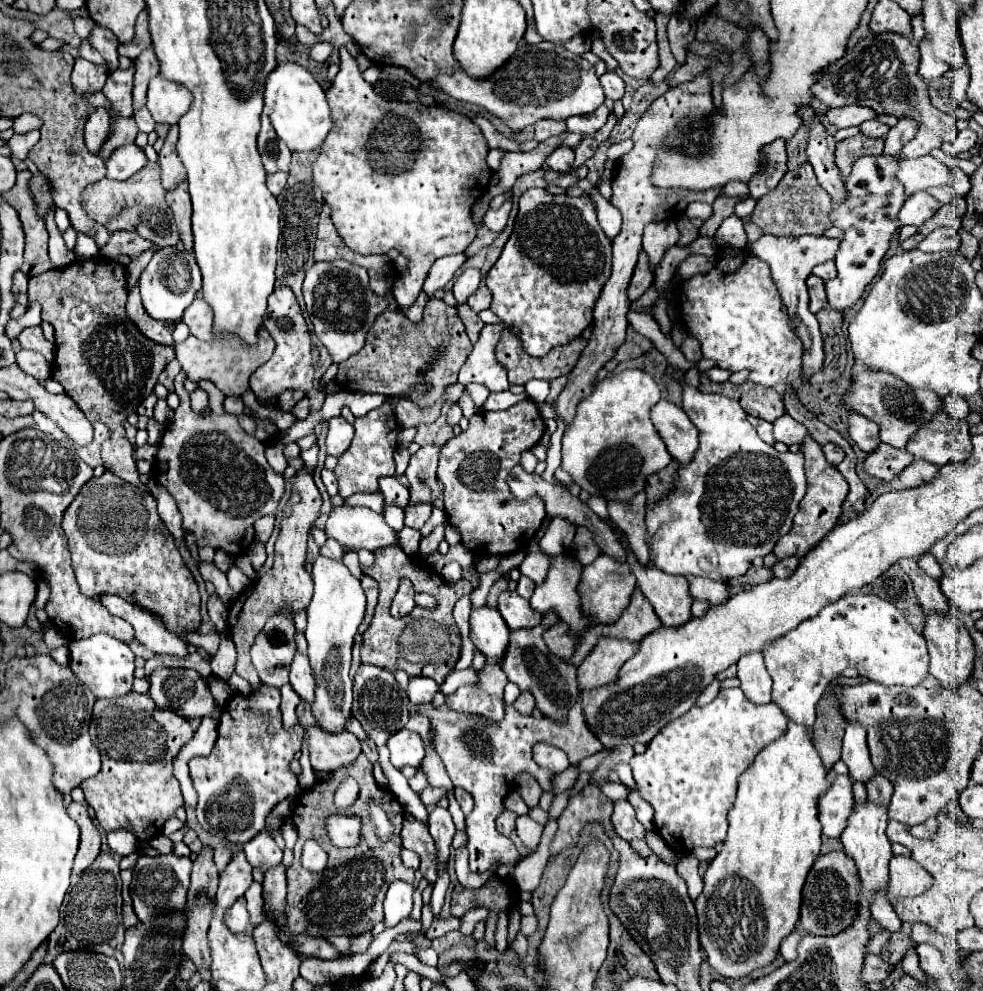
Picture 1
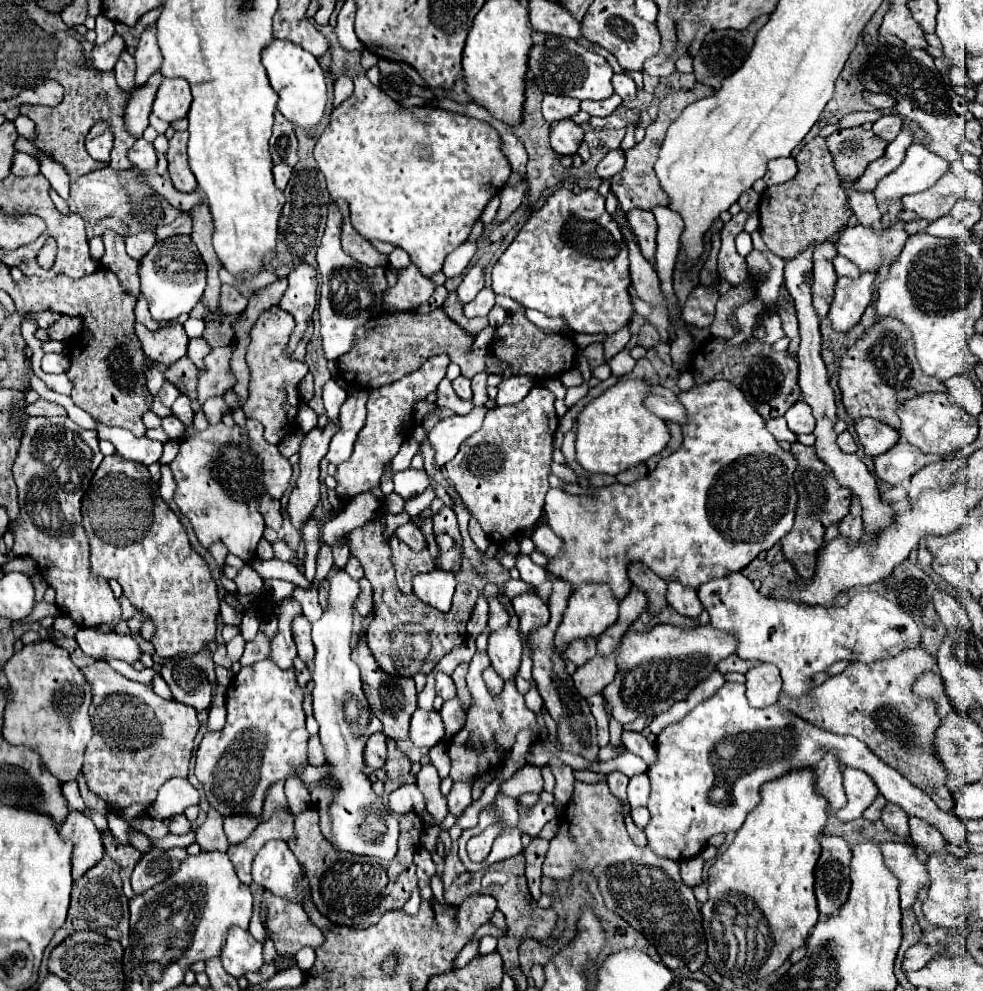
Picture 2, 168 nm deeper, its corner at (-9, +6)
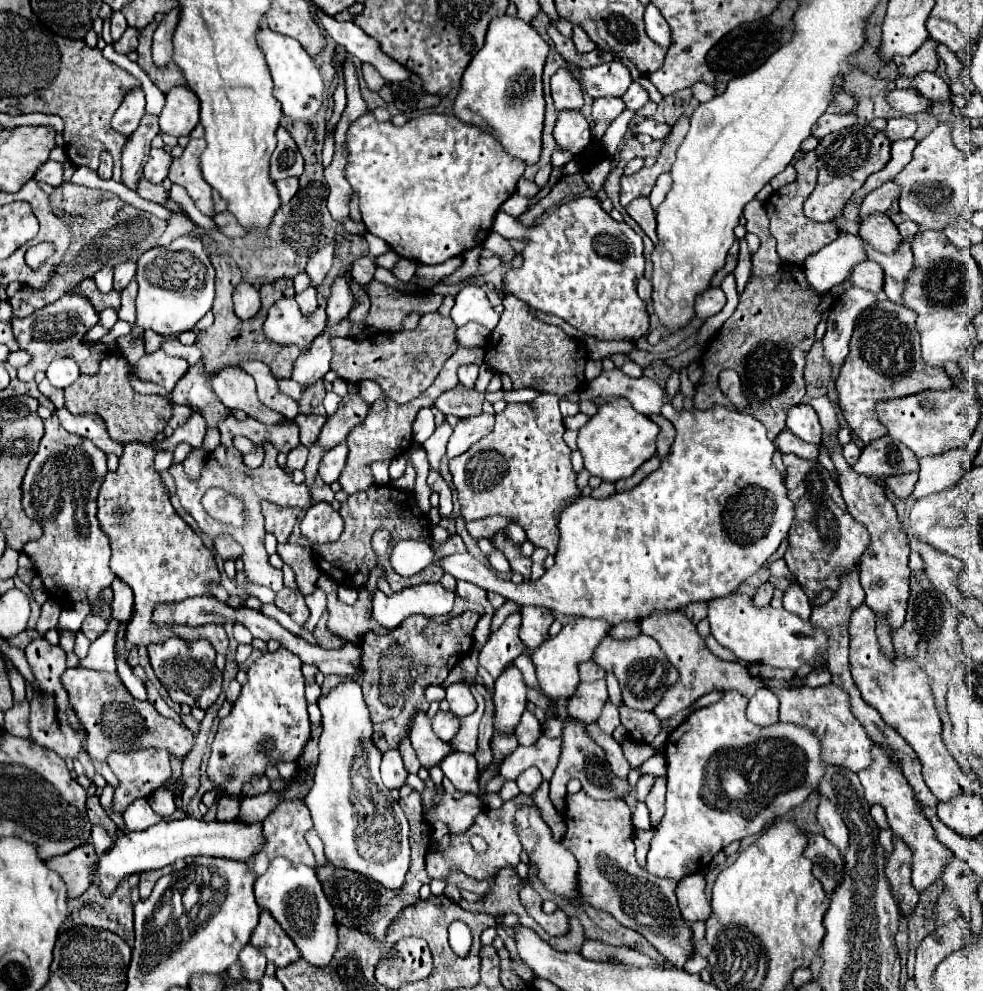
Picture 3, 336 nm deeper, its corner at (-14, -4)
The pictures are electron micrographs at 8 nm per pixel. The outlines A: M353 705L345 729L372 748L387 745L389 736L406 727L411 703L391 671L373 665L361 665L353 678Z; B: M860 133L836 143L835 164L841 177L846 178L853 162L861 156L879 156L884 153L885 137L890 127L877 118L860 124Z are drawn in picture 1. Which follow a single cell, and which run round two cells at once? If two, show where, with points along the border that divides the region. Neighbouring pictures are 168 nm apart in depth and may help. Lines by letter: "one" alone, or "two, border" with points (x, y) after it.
A: two, border (351, 717), (361, 725), (367, 738), (375, 746)
B: two, border (860, 133), (869, 137), (884, 137)

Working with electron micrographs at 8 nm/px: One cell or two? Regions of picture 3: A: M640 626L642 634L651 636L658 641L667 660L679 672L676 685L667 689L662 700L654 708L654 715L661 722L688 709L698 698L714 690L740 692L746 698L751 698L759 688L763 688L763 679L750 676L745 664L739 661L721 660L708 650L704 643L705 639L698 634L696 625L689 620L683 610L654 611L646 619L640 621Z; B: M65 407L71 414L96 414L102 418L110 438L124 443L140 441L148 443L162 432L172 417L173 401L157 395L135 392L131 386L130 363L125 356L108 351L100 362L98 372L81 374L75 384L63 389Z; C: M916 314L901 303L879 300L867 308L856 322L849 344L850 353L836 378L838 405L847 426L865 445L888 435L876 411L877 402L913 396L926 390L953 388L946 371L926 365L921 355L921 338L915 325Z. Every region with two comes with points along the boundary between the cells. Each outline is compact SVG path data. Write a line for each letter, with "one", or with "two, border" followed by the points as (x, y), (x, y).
A: one
B: one
C: one

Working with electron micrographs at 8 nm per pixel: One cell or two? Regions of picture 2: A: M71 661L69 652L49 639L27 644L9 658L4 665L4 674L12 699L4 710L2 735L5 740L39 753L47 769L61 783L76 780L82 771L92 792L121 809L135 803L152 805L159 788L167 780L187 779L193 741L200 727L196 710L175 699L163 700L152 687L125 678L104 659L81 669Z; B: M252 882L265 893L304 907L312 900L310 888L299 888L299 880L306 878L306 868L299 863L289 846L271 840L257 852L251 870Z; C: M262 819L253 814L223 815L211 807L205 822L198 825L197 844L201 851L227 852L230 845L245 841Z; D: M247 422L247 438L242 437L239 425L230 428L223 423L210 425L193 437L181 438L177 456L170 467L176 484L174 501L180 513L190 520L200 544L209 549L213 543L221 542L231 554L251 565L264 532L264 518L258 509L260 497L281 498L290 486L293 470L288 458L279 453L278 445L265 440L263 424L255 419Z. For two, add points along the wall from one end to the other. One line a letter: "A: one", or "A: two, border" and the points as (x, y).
A: two, border (81, 669), (91, 695), (87, 711), (92, 725), (92, 734), (84, 750), (82, 770)
B: one
C: two, border (225, 816), (223, 818), (223, 831), (230, 844)
D: one

